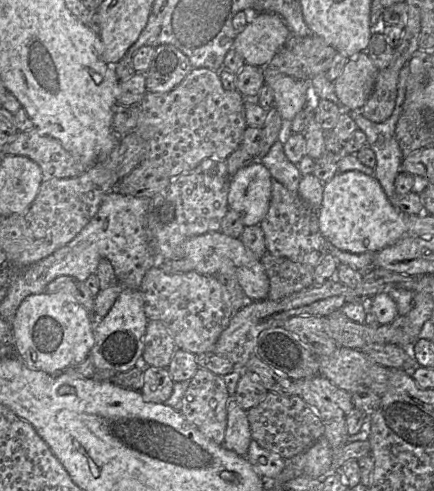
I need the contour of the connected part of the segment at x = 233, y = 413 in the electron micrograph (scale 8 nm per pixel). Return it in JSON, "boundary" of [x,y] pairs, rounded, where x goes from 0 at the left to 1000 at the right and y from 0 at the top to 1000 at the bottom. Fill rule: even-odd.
{"boundary":[[[532,807],[523,823],[523,870],[512,910],[567,929],[578,896],[569,839]]]}

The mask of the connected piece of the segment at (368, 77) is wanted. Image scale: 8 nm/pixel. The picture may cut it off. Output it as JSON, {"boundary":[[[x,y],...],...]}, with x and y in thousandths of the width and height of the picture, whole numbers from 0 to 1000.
{"boundary":[[[846,106],[806,116],[770,165],[770,185],[786,214],[804,224],[829,224],[859,185],[871,145]]]}

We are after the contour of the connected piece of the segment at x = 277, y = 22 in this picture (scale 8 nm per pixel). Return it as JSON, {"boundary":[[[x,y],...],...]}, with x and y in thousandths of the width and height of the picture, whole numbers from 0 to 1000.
{"boundary":[[[599,24],[581,29],[576,45],[546,69],[541,100],[576,130],[613,136],[671,71],[657,43],[638,29]]]}

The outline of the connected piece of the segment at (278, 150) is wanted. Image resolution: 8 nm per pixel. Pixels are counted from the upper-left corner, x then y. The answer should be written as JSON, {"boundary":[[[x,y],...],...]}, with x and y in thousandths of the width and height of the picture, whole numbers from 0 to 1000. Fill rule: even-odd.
{"boundary":[[[641,283],[620,310],[597,324],[620,346],[629,365],[654,377],[666,389],[687,393],[689,373],[698,360],[687,336],[668,330],[654,312],[654,299]]]}

